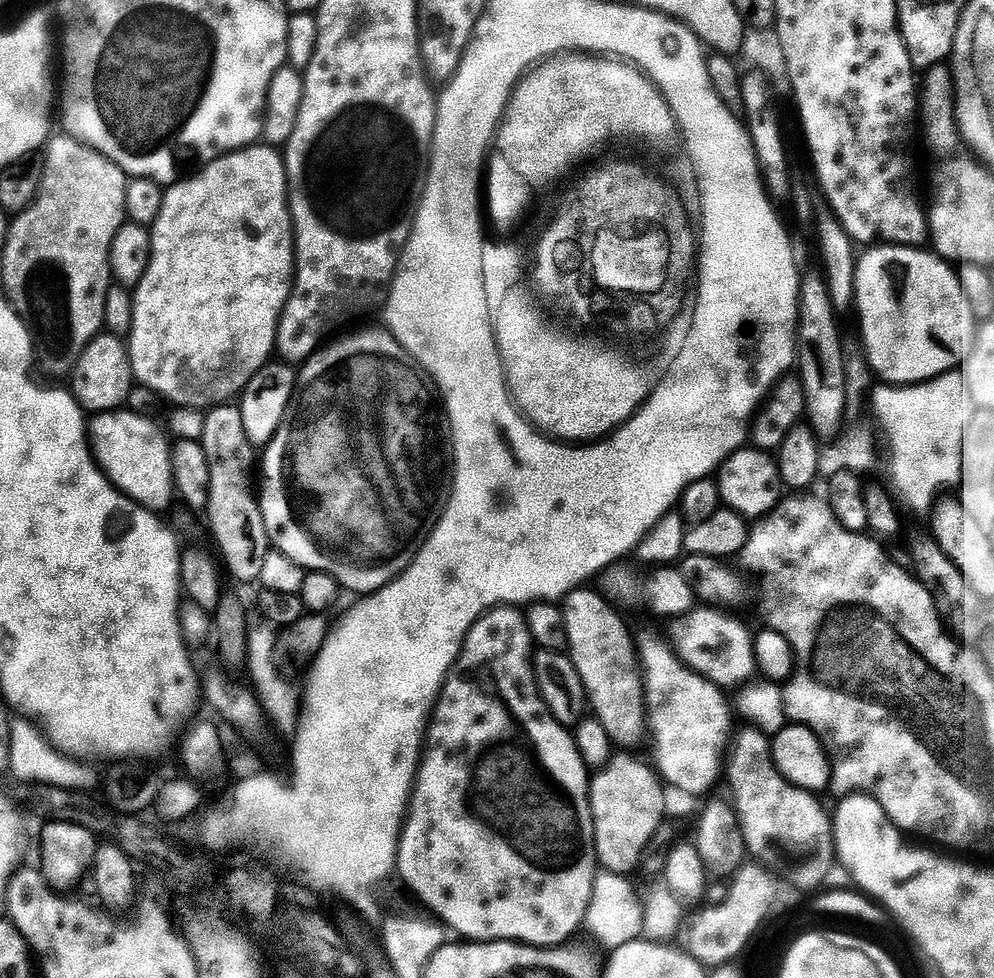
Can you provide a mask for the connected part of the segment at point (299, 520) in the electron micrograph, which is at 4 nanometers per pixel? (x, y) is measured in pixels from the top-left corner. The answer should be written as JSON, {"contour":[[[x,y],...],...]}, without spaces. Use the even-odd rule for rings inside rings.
{"contour":[[[383,327],[372,328],[369,332],[356,332],[352,344],[356,348],[368,348],[365,352],[356,352],[348,356],[337,368],[320,376],[299,397],[300,409],[291,417],[290,423],[276,433],[267,448],[262,452],[262,472],[264,485],[258,488],[258,499],[262,518],[266,522],[271,547],[286,558],[294,558],[298,566],[308,572],[325,572],[334,577],[341,589],[359,594],[376,594],[392,583],[396,577],[408,569],[436,525],[441,523],[446,508],[446,473],[450,468],[450,429],[448,418],[442,403],[442,397],[428,372],[397,342],[391,331]]]}

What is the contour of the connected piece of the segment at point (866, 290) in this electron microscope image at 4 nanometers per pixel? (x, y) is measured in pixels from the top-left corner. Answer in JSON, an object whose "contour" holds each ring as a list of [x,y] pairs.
{"contour":[[[877,243],[869,247],[865,256],[861,255],[856,261],[856,283],[854,289],[856,298],[854,301],[855,311],[860,311],[860,336],[864,339],[864,352],[868,355],[868,364],[872,367],[872,372],[877,377],[877,381],[891,385],[915,385],[924,381],[932,380],[936,376],[946,375],[948,372],[955,372],[968,359],[970,350],[976,341],[976,330],[978,321],[974,310],[970,310],[970,302],[966,302],[966,294],[962,294],[962,286],[957,269],[947,260],[941,260],[935,251],[927,250],[923,247],[904,248],[900,244]]]}

